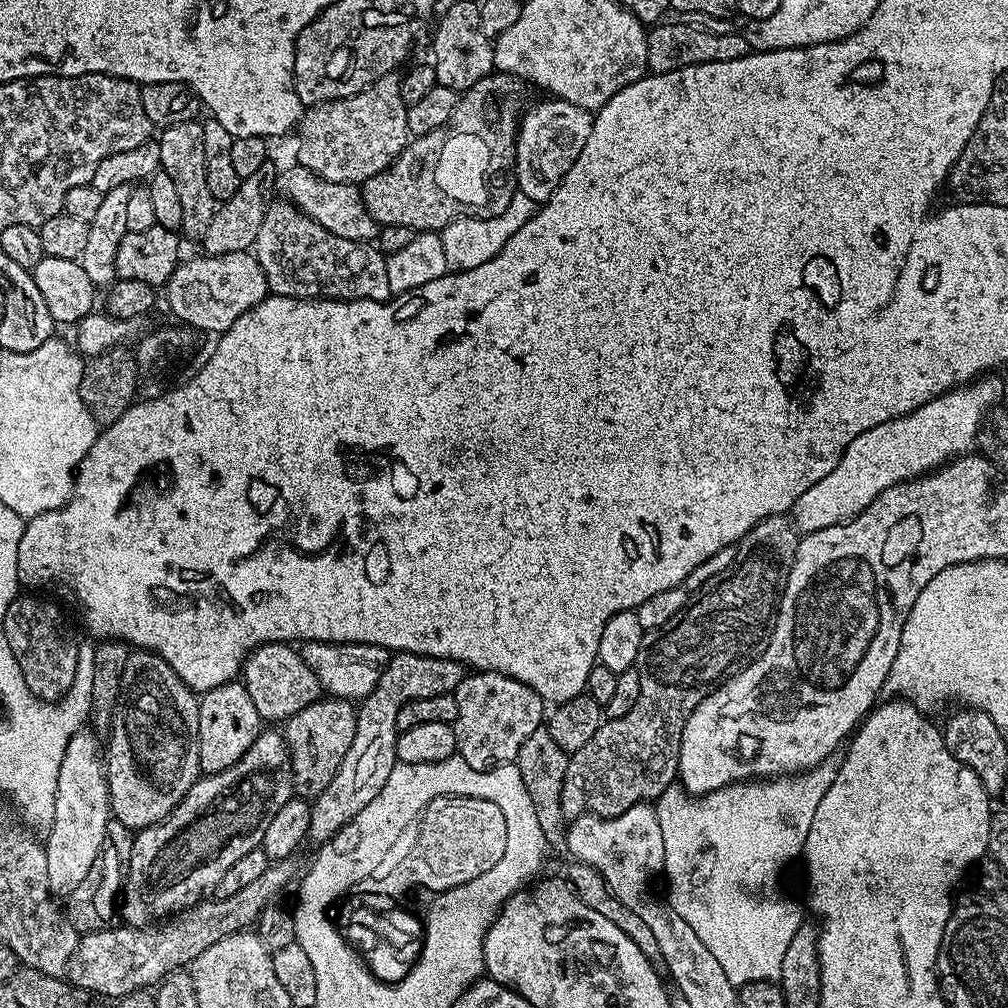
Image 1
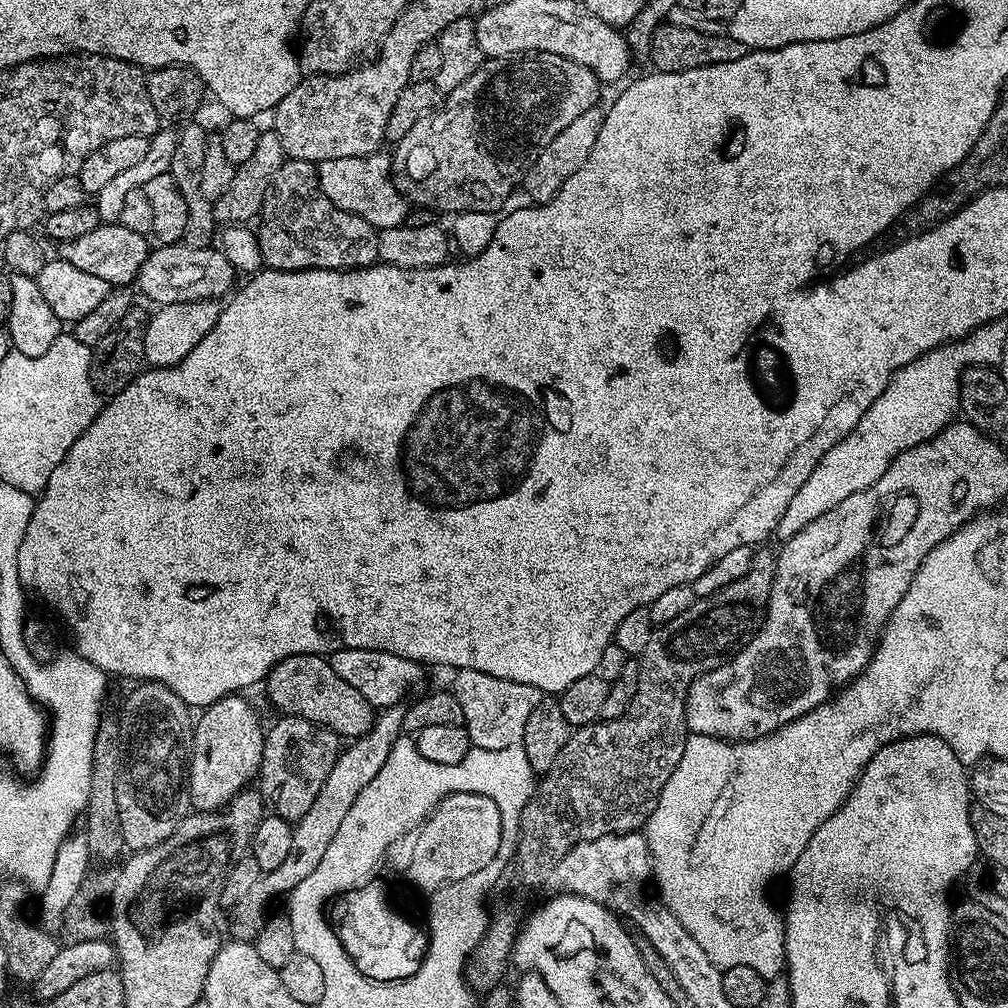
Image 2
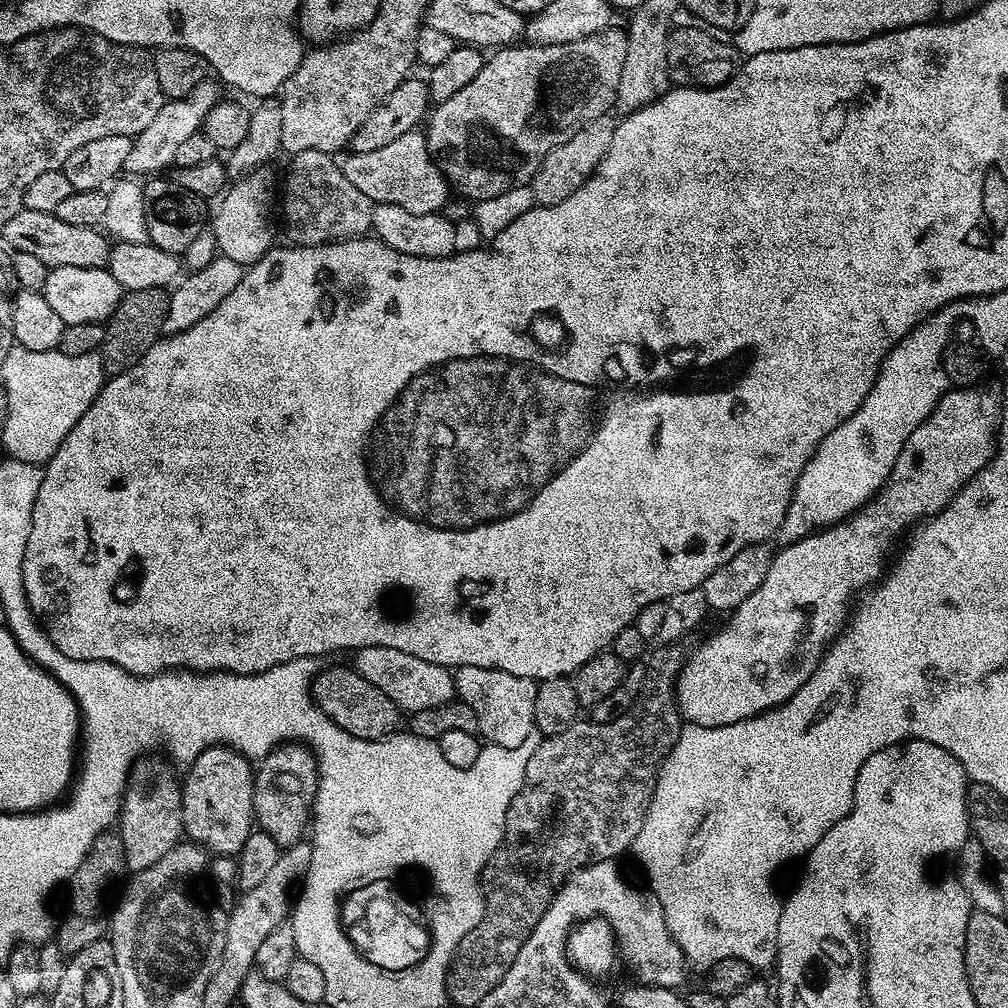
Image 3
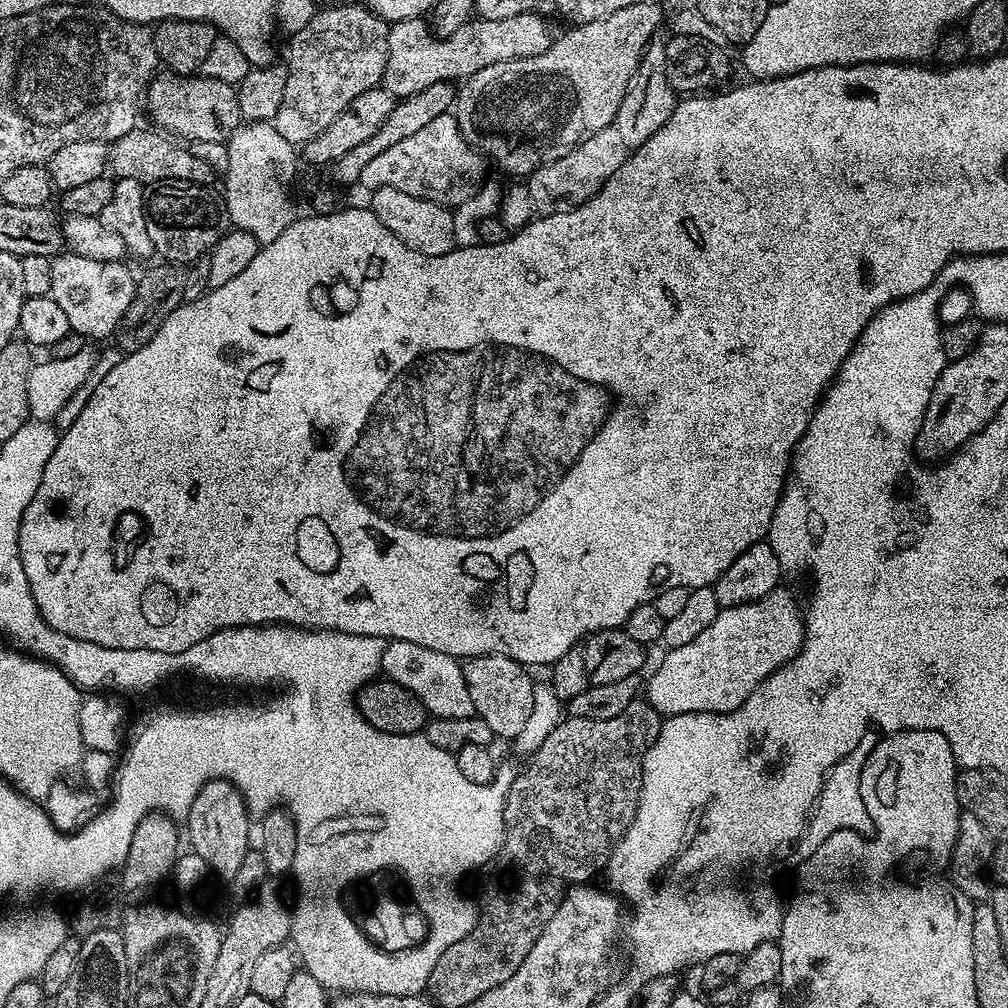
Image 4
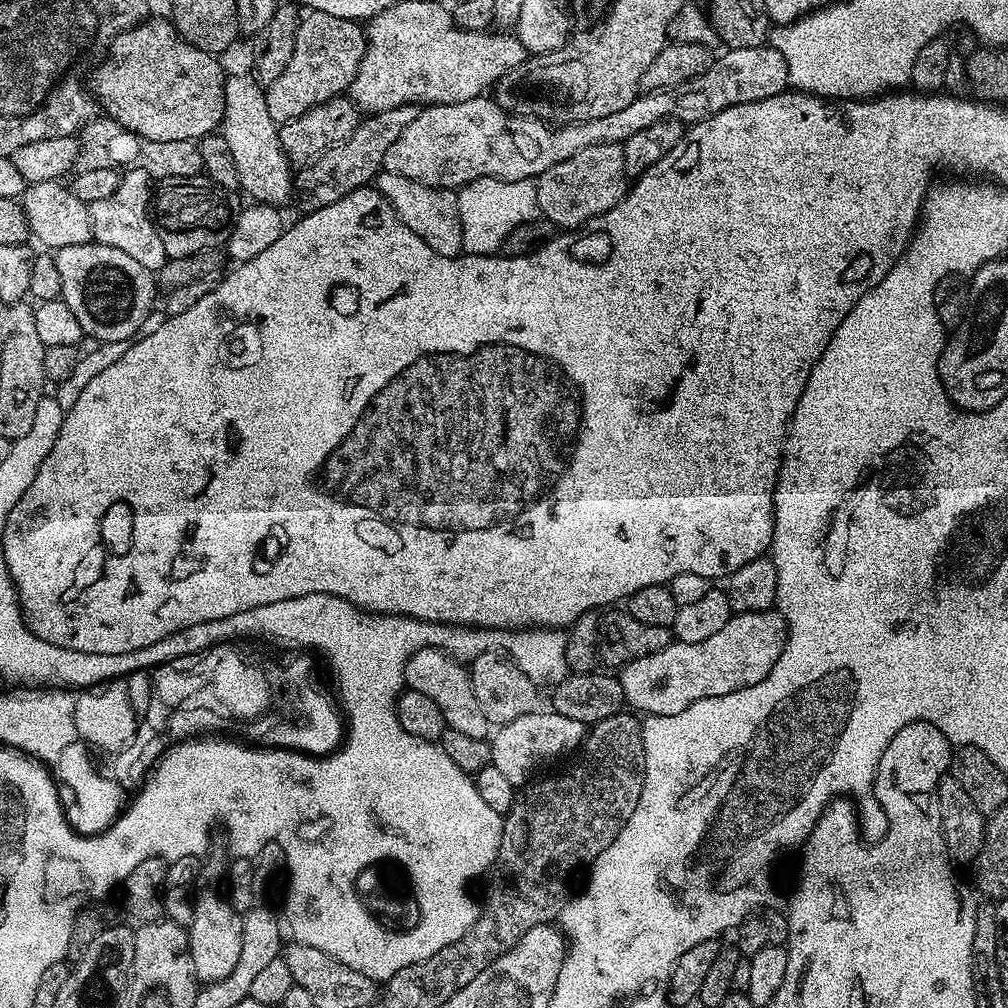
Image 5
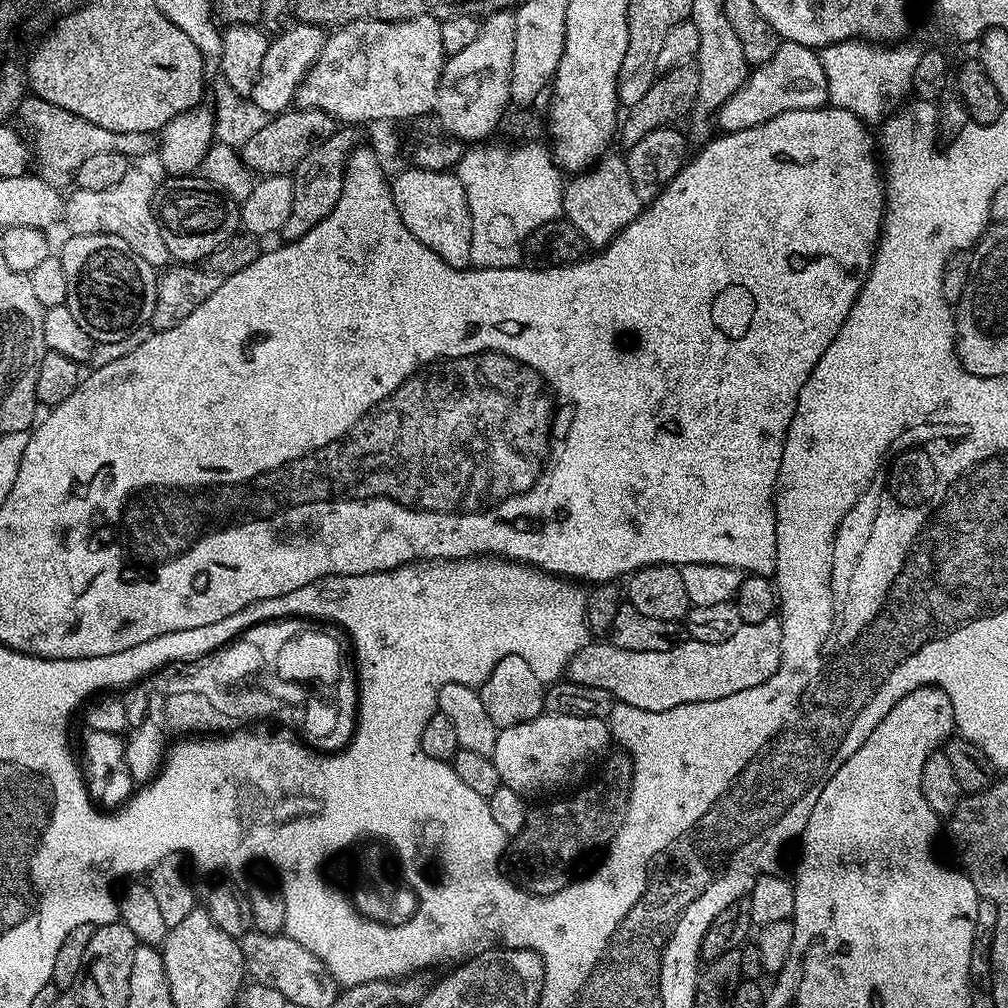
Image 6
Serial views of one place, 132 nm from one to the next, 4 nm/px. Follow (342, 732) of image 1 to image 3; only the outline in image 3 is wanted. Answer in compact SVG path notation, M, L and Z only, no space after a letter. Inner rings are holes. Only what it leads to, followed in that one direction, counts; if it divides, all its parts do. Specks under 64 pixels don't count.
M299 742L280 745L262 759L255 771L252 789L253 819L259 829L270 834L282 850L301 843L309 829L317 778L316 758L307 745Z

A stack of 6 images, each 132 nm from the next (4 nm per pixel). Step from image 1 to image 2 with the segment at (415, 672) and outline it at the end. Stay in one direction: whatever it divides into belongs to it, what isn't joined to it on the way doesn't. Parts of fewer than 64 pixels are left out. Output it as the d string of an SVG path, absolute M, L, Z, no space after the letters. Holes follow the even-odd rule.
M400 706L385 708L377 715L376 721L372 723L372 728L366 735L355 737L349 743L352 745L348 749L345 747L339 753L333 770L330 771L326 782L322 783L322 788L311 803L310 810L306 811L306 814L294 824L292 829L294 839L290 842L288 857L276 869L260 875L258 882L254 882L250 890L246 890L245 896L238 898L238 902L231 905L232 932L236 935L233 937L237 941L255 941L257 934L262 930L264 921L270 915L268 903L275 896L287 897L294 890L294 886L302 882L302 878L310 878L318 862L322 862L322 857L325 856L330 842L334 842L334 834L338 834L338 823L331 820L332 812L343 814L350 810L350 806L354 806L358 794L362 794L362 790L366 790L366 786L374 782L378 770L386 766L386 758L390 756L392 744L395 740L401 739L403 732L404 708Z

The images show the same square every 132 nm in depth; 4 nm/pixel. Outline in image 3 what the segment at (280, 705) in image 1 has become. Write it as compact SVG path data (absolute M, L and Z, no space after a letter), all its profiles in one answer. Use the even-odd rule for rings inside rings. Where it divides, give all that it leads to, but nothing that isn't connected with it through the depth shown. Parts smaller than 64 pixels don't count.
M321 667L312 681L312 699L320 707L320 712L326 714L326 718L333 720L338 726L342 726L354 738L363 740L383 740L385 736L393 735L396 728L401 727L402 712L397 708L378 686L366 682L351 667L348 668L324 668Z

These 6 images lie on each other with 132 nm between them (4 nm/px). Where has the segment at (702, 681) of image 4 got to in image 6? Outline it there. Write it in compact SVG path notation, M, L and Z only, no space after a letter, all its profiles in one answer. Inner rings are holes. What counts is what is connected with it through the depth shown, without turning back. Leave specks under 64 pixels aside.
M772 615L764 622L753 625L741 623L735 634L726 638L726 642L698 642L684 638L666 650L622 650L611 642L600 643L604 642L589 642L570 658L566 669L567 679L582 686L599 686L612 695L613 701L629 704L632 708L661 712L683 704L726 698L726 694L738 694L738 690L759 688L762 682L774 675L780 665L782 629L779 619Z

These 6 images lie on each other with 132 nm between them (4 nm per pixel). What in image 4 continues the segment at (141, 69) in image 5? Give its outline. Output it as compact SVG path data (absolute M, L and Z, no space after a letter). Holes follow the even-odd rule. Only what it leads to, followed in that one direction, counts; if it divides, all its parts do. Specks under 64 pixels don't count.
M167 74L168 76L157 75L151 81L146 92L146 116L153 120L155 127L161 133L171 134L184 142L197 140L198 142L227 142L242 123L236 88L231 84L215 80L209 76L193 75L190 80L187 75Z

